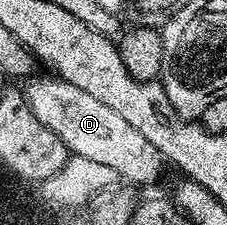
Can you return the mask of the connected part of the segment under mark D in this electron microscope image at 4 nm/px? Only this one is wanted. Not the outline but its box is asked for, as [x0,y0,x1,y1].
[24,77,164,184]

